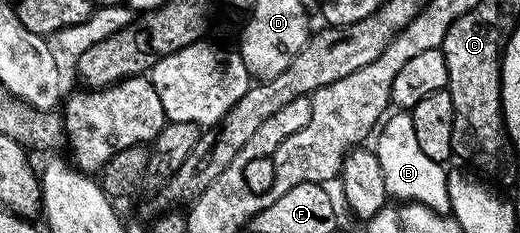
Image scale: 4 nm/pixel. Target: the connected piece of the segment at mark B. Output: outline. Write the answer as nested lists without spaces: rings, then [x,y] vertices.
[[[392,114],[383,120],[378,131],[380,140],[374,144],[376,156],[382,165],[382,177],[386,177],[389,196],[396,201],[421,203],[440,214],[447,214],[451,210],[451,201],[447,193],[448,171],[445,164],[430,161],[430,157],[426,157],[426,153],[418,149],[418,137],[414,137],[411,114]]]

